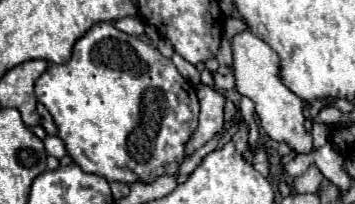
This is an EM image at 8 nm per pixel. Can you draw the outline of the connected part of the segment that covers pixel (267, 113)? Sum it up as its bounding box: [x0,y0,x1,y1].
[232,30,314,154]

